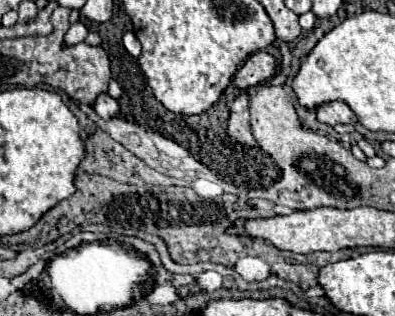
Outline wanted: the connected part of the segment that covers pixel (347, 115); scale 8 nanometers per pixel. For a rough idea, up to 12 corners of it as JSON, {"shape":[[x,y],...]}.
{"shape":[[343,100],[317,108],[317,120],[329,126],[355,122]]}

